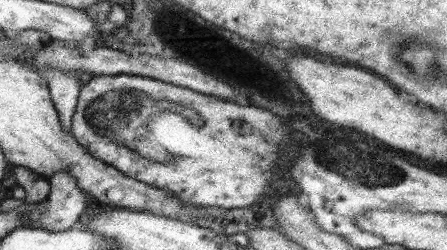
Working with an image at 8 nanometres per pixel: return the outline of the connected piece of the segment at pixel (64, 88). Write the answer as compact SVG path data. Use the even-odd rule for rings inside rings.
M50 66L42 77L47 85L54 109L56 110L61 130L71 133L71 117L73 116L77 95L79 94L79 73L64 73Z

